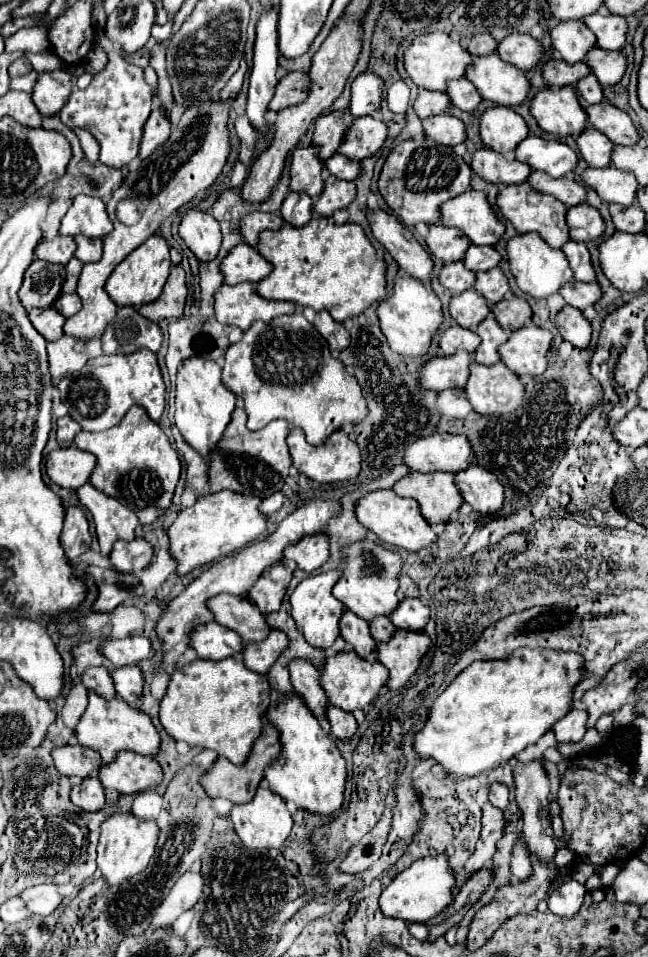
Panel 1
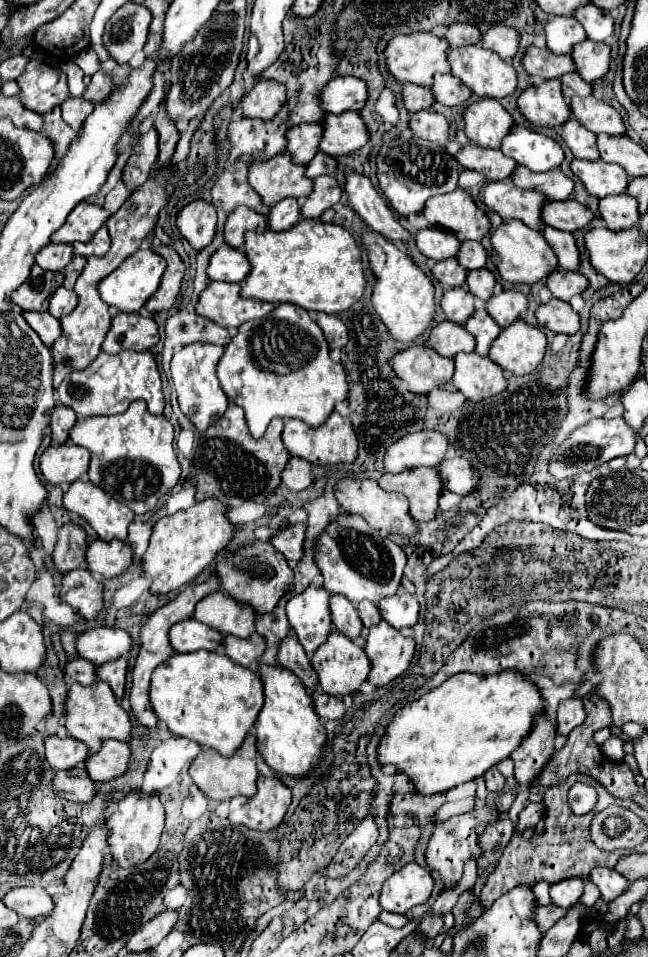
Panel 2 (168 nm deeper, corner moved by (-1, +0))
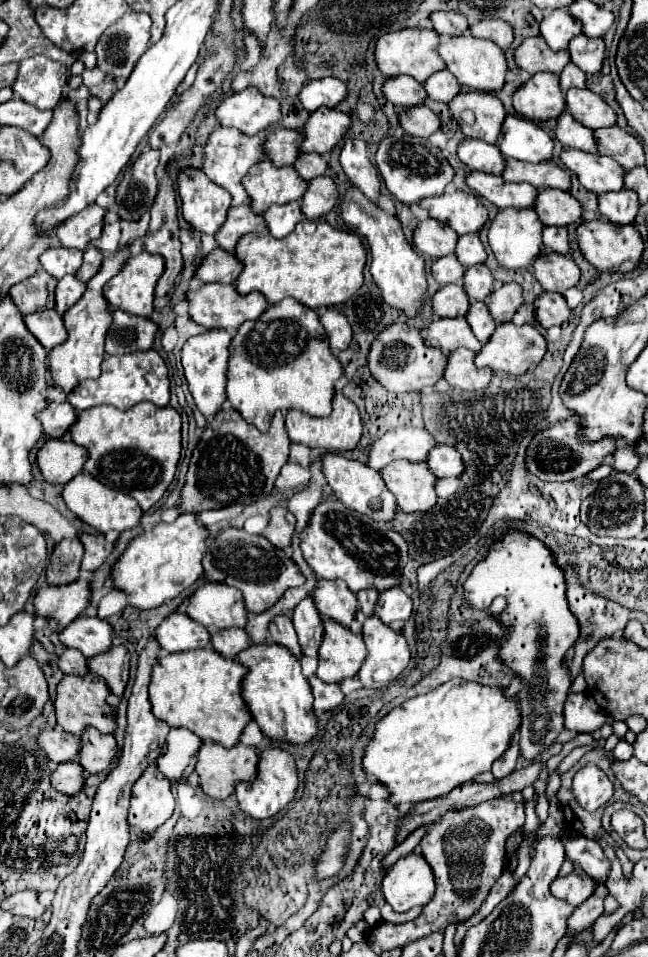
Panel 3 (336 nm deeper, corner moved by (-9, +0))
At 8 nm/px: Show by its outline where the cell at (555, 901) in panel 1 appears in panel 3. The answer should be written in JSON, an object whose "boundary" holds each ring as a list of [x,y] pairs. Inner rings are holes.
{"boundary":[[[572,871],[566,877],[554,879],[554,883],[550,885],[550,891],[558,899],[564,899],[570,905],[578,907],[582,901],[586,901],[594,893],[594,887],[596,887],[596,881],[592,877],[588,877],[582,871],[580,873]]]}

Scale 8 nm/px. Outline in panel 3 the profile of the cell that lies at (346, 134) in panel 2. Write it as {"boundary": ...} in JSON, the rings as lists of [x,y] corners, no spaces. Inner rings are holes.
{"boundary":[[[320,107],[318,111],[314,111],[310,115],[308,123],[304,125],[306,139],[300,145],[300,151],[302,153],[320,153],[320,155],[332,153],[336,143],[346,139],[348,131],[350,131],[350,123],[352,123],[352,119],[348,113]]]}

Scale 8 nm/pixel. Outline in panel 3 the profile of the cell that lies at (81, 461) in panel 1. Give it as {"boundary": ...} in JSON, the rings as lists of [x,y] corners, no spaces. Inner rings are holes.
{"boundary":[[[48,439],[36,455],[44,479],[54,485],[66,485],[70,479],[74,479],[82,471],[86,459],[86,447],[60,439]]]}

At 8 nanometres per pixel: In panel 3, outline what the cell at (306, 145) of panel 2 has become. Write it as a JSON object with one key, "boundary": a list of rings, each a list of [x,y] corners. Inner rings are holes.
{"boundary":[[[274,129],[274,131],[270,131],[270,135],[266,139],[264,151],[276,167],[294,165],[294,159],[298,159],[298,155],[300,155],[298,143],[302,143],[302,131]]]}

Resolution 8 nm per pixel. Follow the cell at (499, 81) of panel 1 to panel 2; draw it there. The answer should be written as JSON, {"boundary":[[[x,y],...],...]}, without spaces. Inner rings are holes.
{"boundary":[[[468,45],[468,47],[454,47],[454,49],[450,47],[448,49],[448,63],[450,63],[452,75],[462,79],[462,83],[466,87],[470,87],[470,91],[478,97],[502,99],[502,97],[510,95],[512,91],[516,91],[518,77],[516,77],[512,63],[502,61],[498,55],[494,55],[494,51],[488,51],[482,45]]]}

